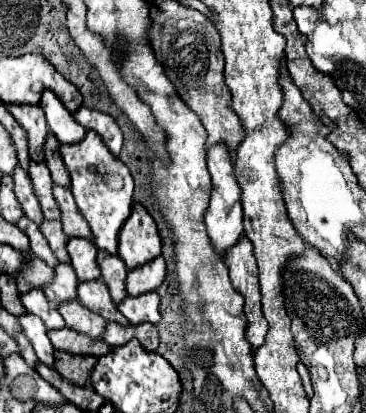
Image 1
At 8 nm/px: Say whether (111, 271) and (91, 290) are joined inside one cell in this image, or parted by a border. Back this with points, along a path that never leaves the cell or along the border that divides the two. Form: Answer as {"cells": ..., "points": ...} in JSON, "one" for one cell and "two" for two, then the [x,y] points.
{"cells":"two","points":[[101,278],[108,286],[114,303],[118,306]]}

